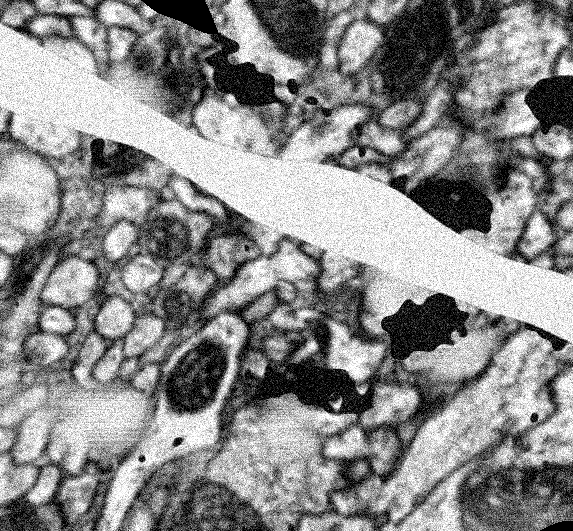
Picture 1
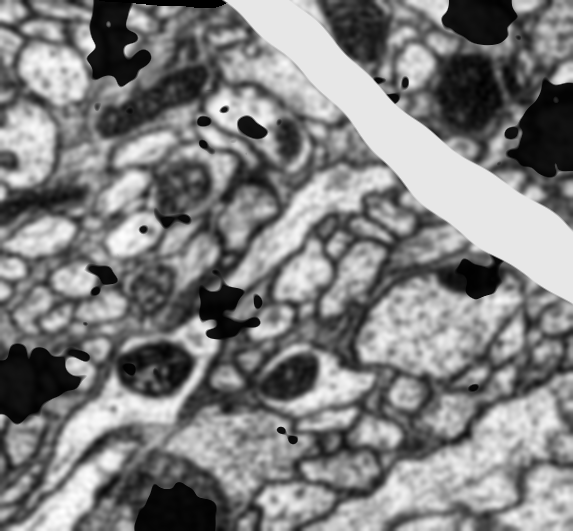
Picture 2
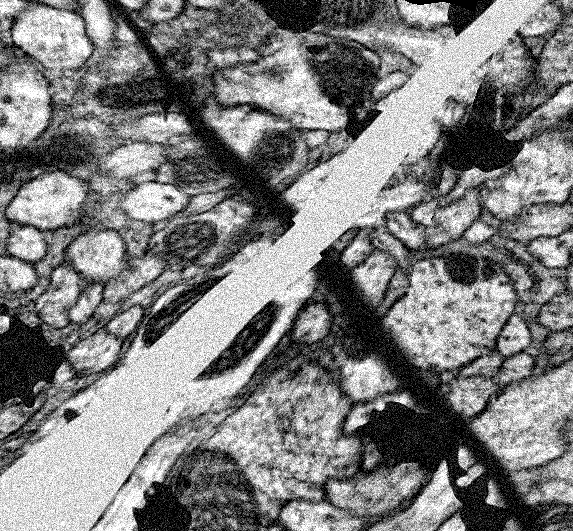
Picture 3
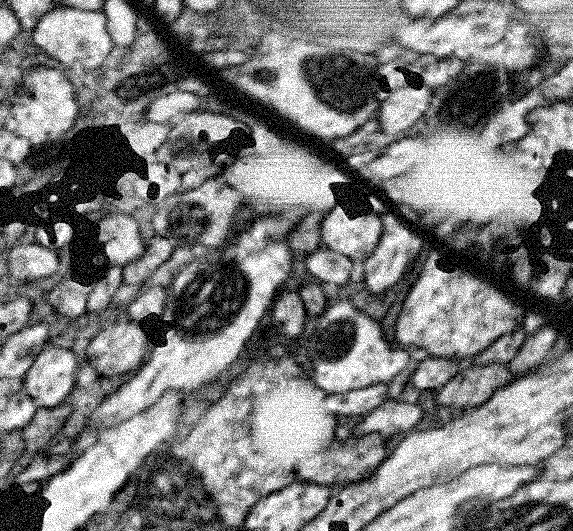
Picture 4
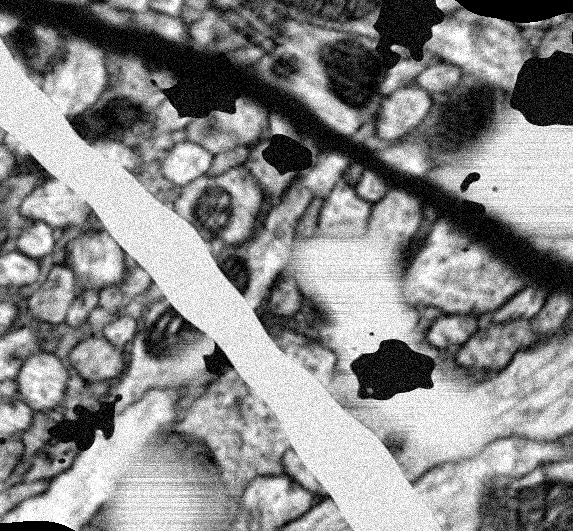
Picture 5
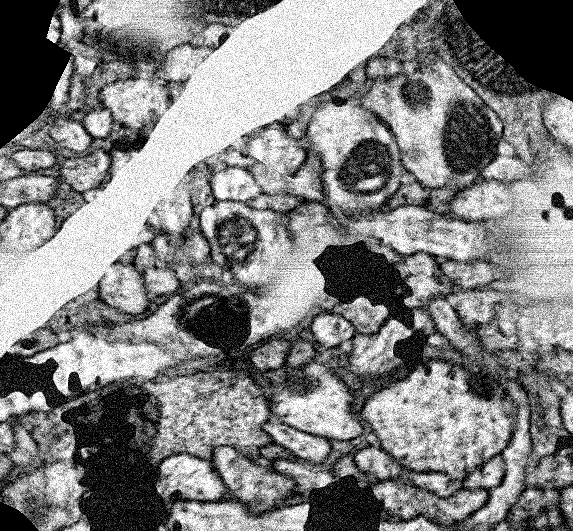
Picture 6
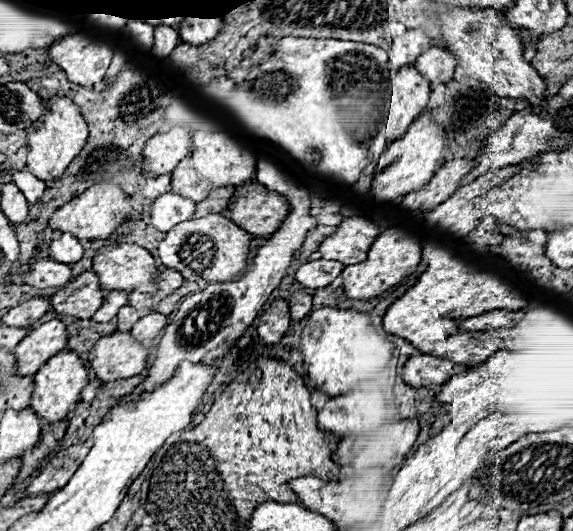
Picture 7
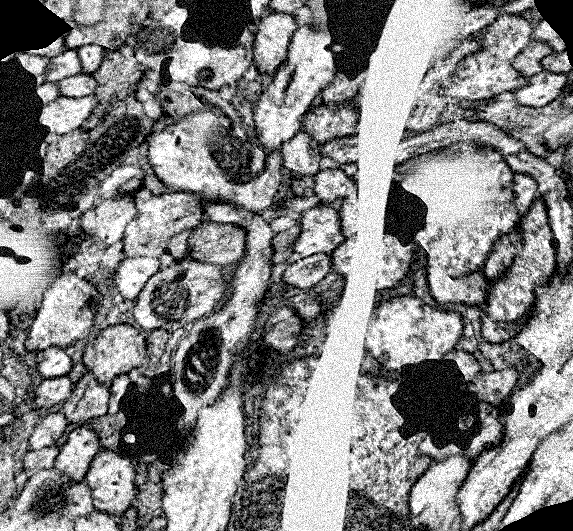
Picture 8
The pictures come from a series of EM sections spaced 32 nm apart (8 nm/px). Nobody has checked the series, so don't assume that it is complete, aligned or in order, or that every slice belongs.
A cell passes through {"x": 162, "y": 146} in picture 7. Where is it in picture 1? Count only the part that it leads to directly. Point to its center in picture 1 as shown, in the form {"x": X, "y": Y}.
{"x": 118, "y": 241}

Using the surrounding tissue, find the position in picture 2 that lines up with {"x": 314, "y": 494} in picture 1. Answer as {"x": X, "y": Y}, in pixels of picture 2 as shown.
{"x": 281, "y": 462}

